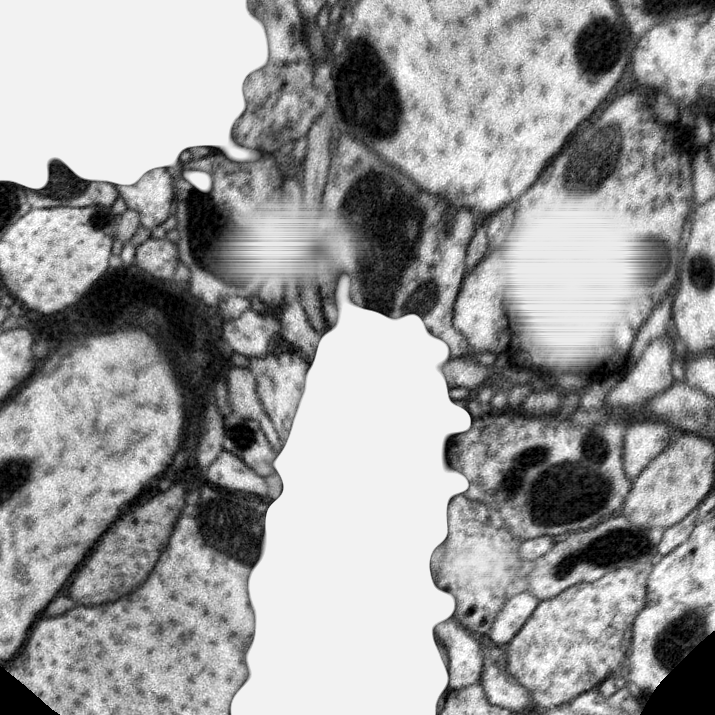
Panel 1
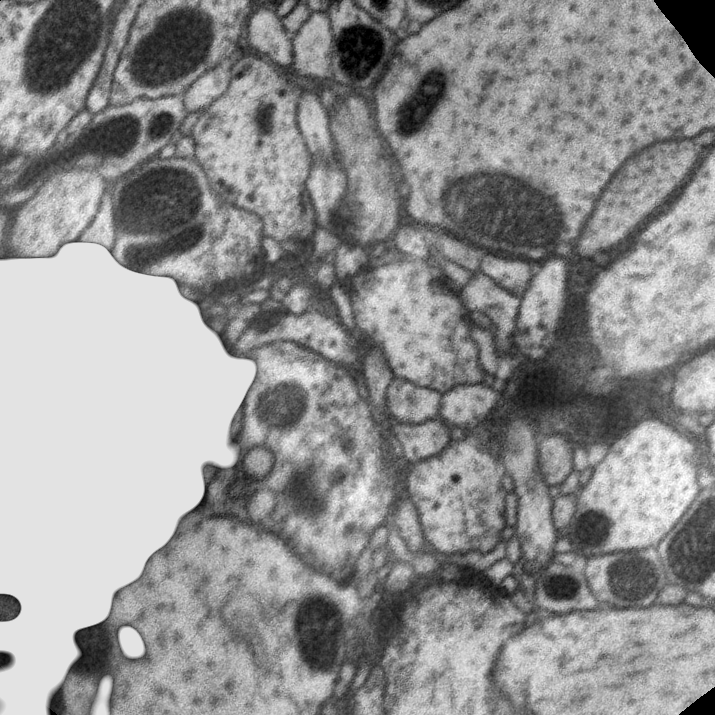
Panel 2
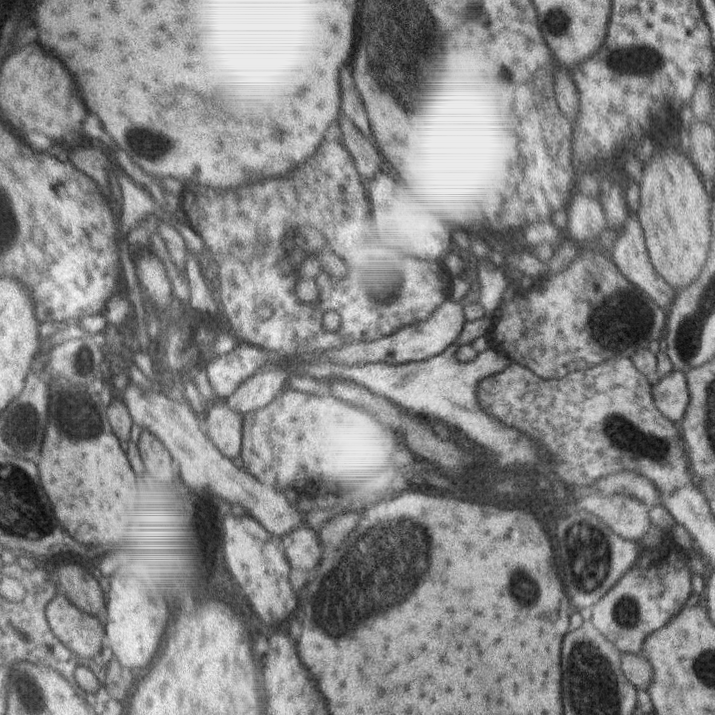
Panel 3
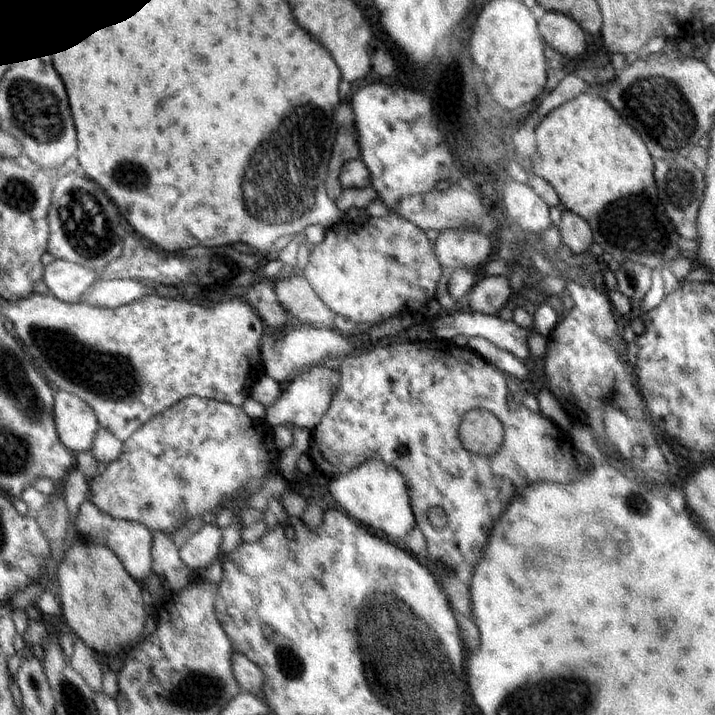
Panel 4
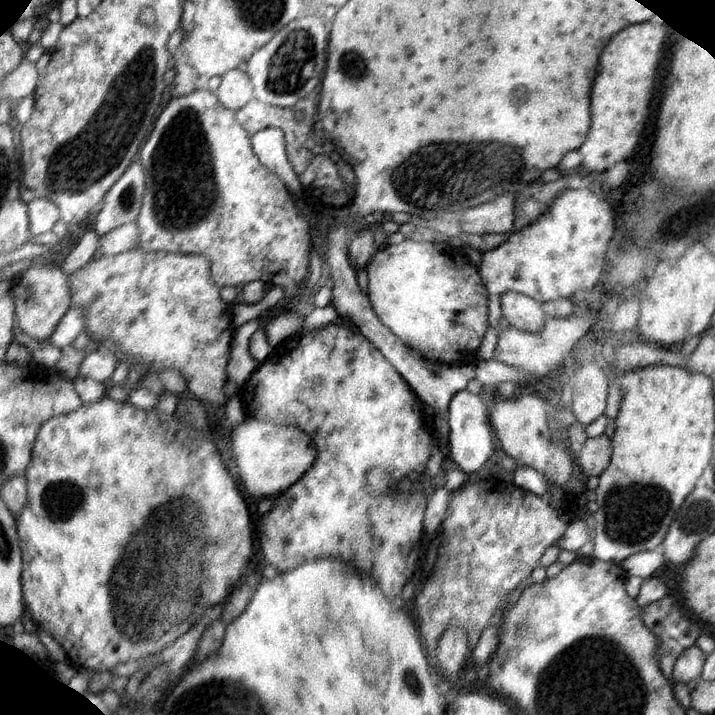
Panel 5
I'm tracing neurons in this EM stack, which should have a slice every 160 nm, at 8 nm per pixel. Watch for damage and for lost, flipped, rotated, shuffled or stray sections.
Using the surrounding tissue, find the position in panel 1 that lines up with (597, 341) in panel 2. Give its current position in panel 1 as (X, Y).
(130, 396)

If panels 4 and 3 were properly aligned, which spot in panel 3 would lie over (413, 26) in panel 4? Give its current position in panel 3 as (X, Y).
(212, 676)

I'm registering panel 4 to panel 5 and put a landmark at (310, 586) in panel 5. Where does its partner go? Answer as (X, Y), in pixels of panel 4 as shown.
(516, 551)

